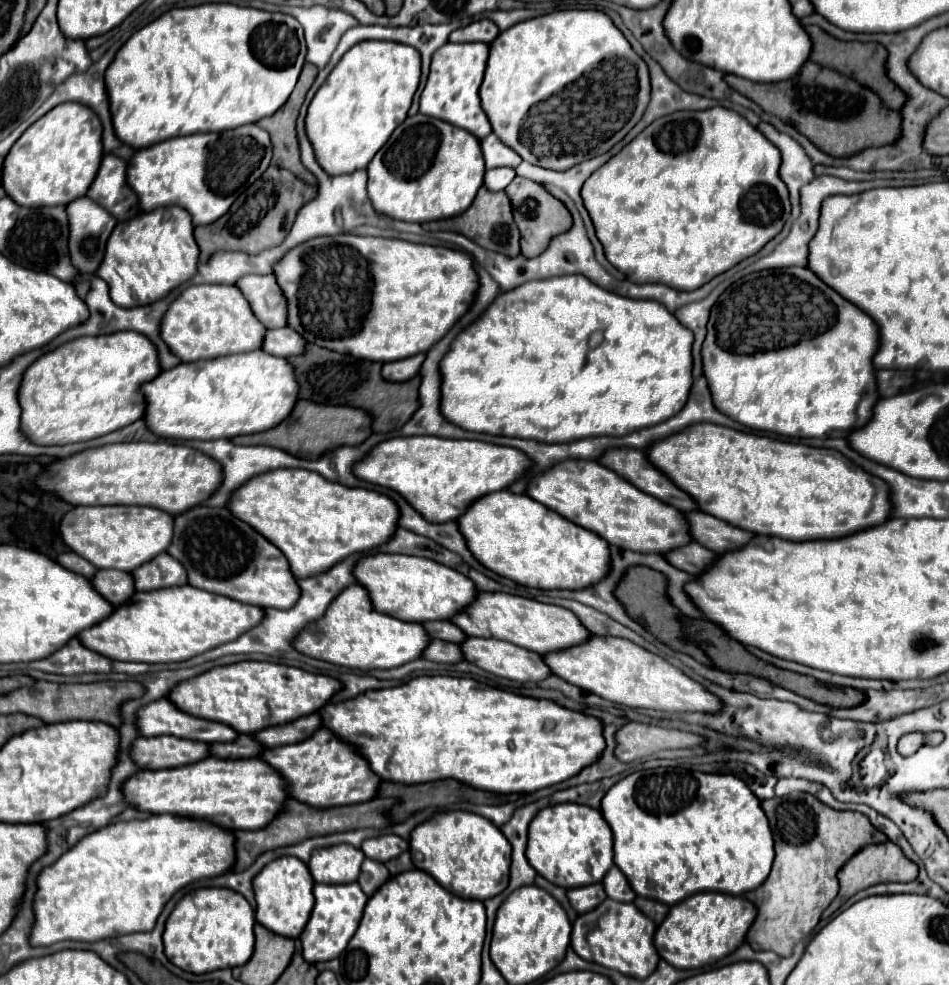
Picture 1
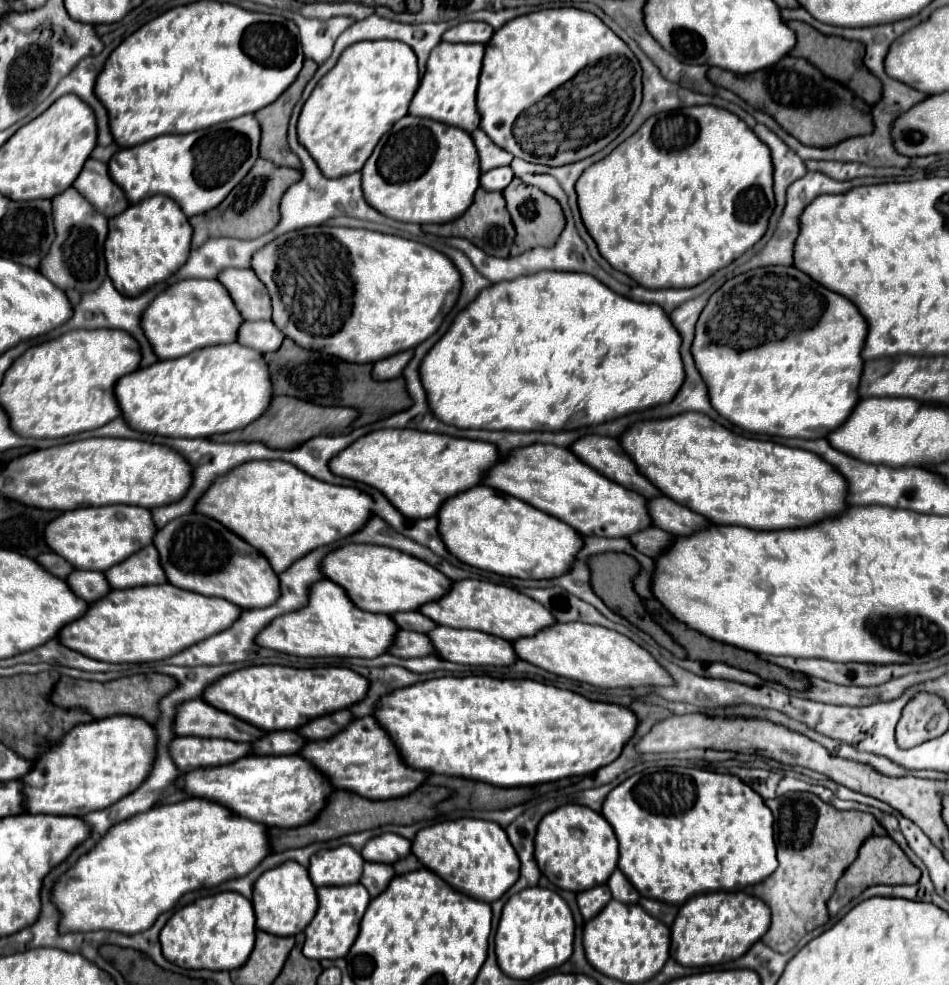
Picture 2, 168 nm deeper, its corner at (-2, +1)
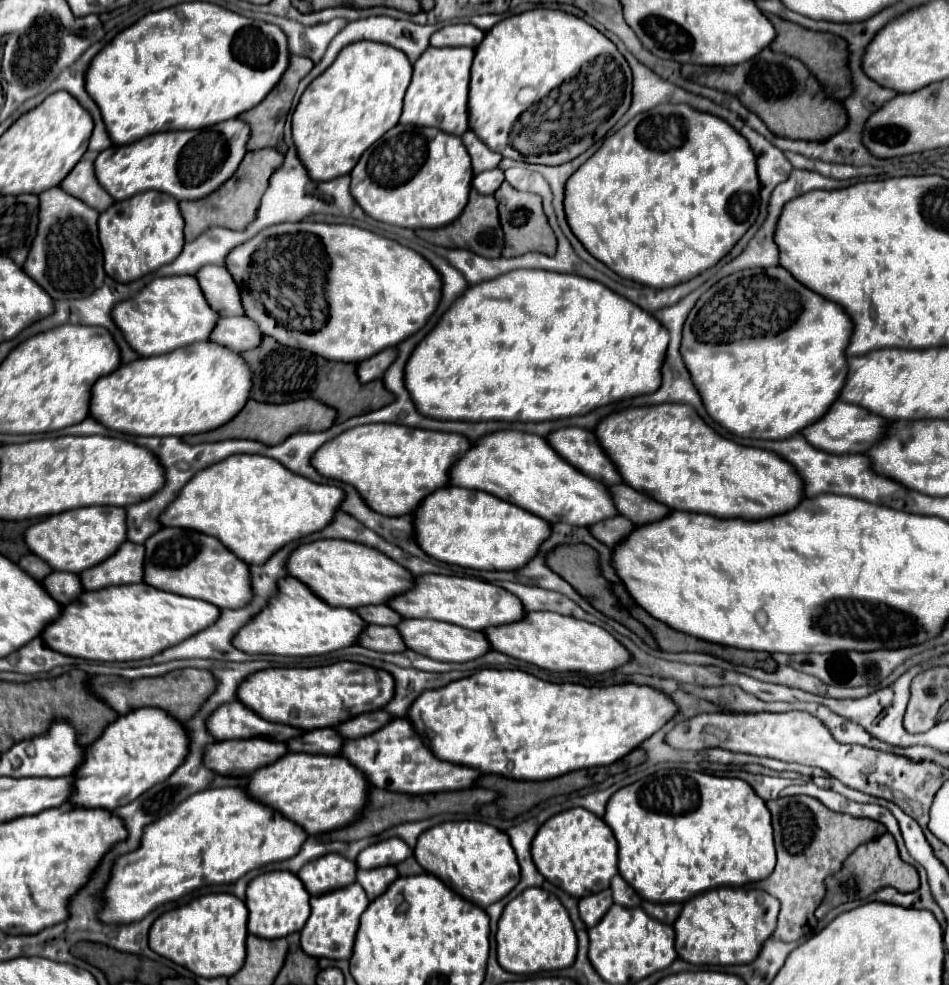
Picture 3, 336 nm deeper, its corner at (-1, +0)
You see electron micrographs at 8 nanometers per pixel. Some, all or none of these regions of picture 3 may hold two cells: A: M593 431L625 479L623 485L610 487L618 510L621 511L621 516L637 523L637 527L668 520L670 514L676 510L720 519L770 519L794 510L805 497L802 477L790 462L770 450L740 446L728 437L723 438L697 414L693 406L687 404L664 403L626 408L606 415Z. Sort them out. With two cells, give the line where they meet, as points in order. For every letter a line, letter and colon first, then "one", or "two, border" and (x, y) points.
A: two, border (624, 483), (633, 486), (658, 501), (664, 502), (673, 510)

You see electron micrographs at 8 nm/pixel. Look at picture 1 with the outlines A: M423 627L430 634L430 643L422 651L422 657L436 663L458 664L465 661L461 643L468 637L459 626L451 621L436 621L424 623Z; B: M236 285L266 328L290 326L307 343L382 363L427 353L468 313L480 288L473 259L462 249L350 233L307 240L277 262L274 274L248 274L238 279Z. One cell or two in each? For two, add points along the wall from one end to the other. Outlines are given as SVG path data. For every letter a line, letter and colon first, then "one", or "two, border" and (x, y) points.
A: two, border (431, 638), (445, 639), (459, 644)
B: two, border (274, 274), (287, 302), (288, 325)

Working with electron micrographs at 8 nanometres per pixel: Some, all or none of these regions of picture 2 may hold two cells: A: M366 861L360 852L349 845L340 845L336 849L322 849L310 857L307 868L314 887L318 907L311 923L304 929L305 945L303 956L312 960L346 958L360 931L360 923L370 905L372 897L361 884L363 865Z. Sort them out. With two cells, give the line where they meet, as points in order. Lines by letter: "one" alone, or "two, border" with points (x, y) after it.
A: two, border (359, 882), (323, 885), (316, 888)

